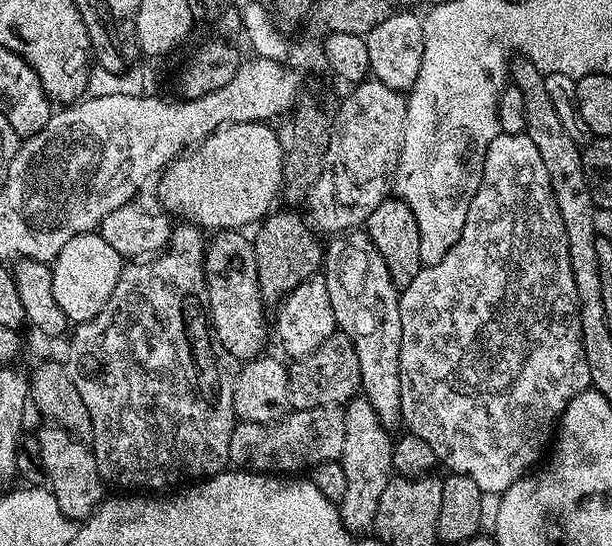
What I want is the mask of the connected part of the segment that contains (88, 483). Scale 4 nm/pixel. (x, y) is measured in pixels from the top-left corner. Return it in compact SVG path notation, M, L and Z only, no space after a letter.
M53 423L43 424L35 432L40 452L43 457L46 481L63 514L74 522L81 522L88 518L104 499L105 489L95 464L92 449L78 438L74 438L69 431Z

